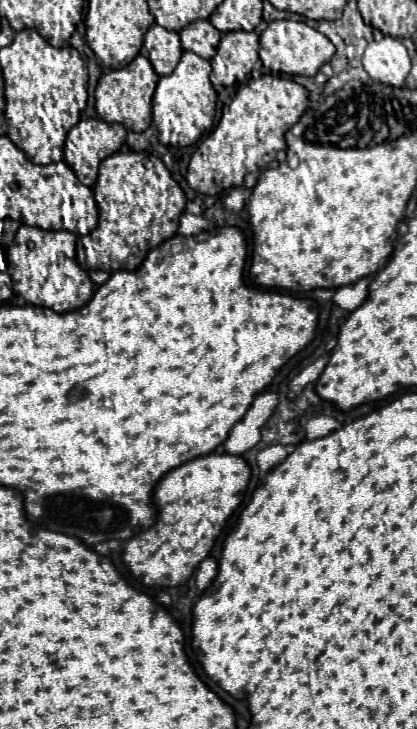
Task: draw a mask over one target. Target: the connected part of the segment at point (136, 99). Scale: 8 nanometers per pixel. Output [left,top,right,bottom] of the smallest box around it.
[96,55,158,131]

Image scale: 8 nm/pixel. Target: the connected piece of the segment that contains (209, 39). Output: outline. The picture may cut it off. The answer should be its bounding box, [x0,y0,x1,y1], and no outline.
[180,19,220,59]

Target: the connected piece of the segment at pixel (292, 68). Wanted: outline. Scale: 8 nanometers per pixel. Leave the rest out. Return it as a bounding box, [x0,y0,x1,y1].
[259,21,334,77]

